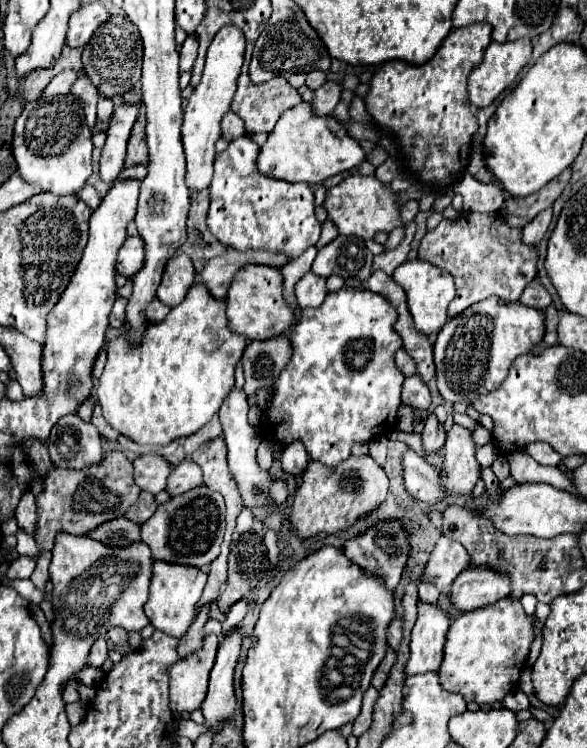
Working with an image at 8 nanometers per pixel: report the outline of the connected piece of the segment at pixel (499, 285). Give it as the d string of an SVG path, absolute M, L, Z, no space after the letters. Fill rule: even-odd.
M499 211L491 215L461 213L457 219L443 219L421 239L419 259L449 271L455 277L457 297L449 305L449 317L459 315L469 305L491 295L515 303L525 285L537 275L537 247L523 243L521 229L509 227Z

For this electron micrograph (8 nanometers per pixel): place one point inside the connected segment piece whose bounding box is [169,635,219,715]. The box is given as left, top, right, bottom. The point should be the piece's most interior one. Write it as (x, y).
(189, 677)

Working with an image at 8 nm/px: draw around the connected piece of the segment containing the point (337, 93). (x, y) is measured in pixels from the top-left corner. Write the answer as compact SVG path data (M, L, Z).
M327 81L323 87L319 87L315 91L315 99L313 99L313 109L317 115L331 115L335 105L341 99L341 91L343 87L335 81Z

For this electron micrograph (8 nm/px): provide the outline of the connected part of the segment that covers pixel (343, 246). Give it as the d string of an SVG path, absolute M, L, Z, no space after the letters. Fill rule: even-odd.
M339 235L319 249L311 271L319 277L339 275L343 279L357 279L365 283L371 277L371 259L373 253L365 247L363 239Z

